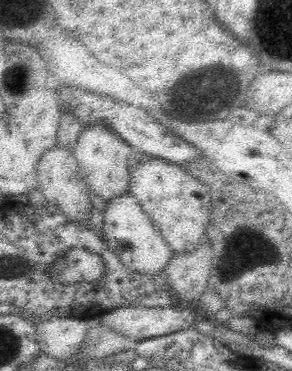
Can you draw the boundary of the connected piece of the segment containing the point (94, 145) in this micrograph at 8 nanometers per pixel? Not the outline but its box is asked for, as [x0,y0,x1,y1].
[73,123,136,204]

